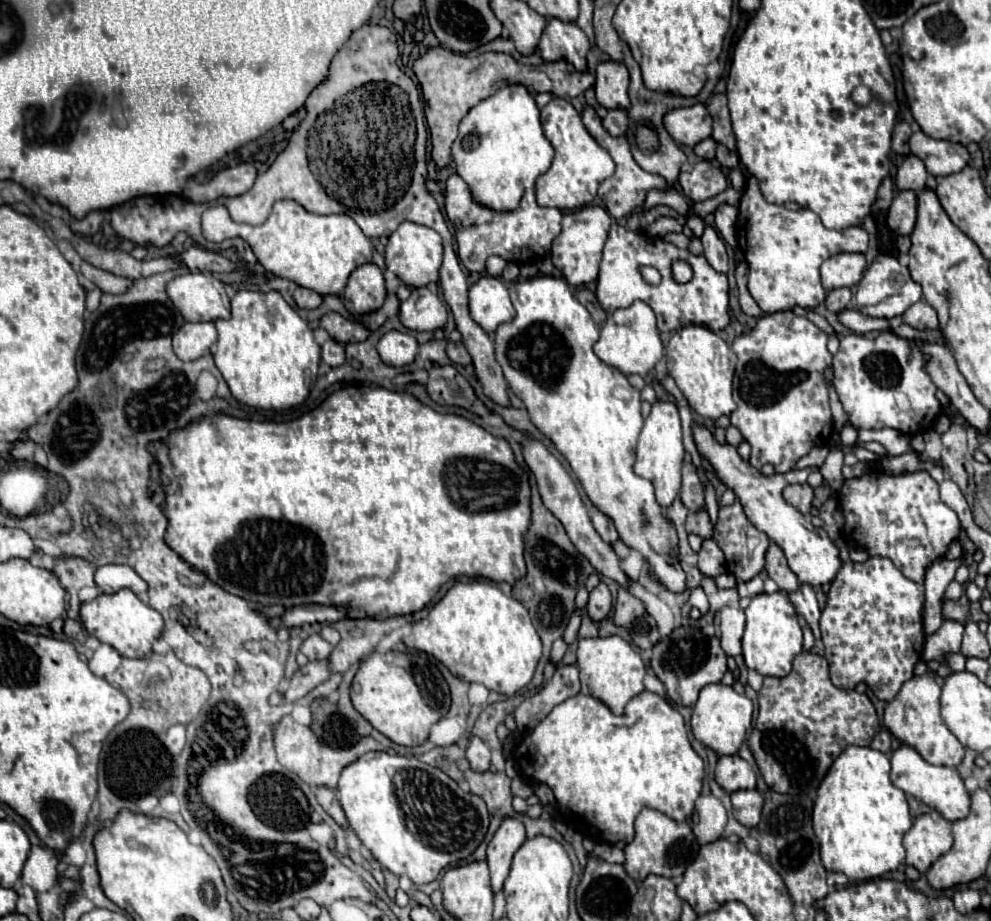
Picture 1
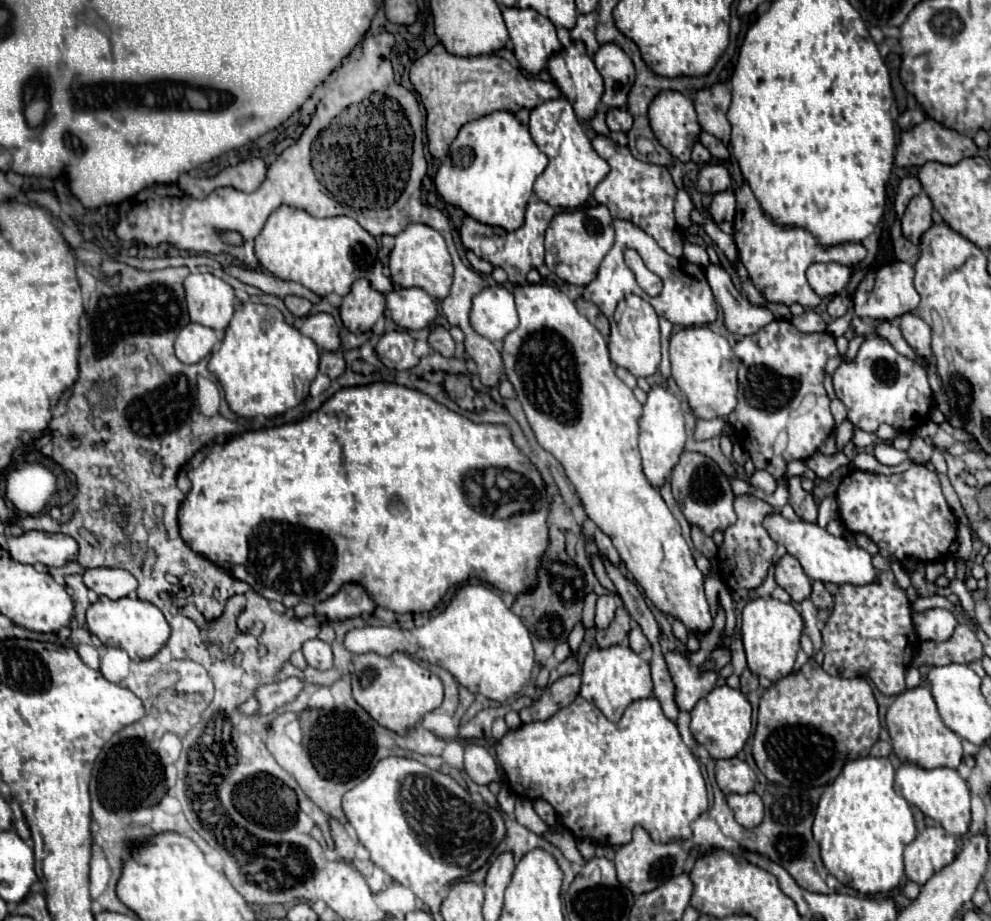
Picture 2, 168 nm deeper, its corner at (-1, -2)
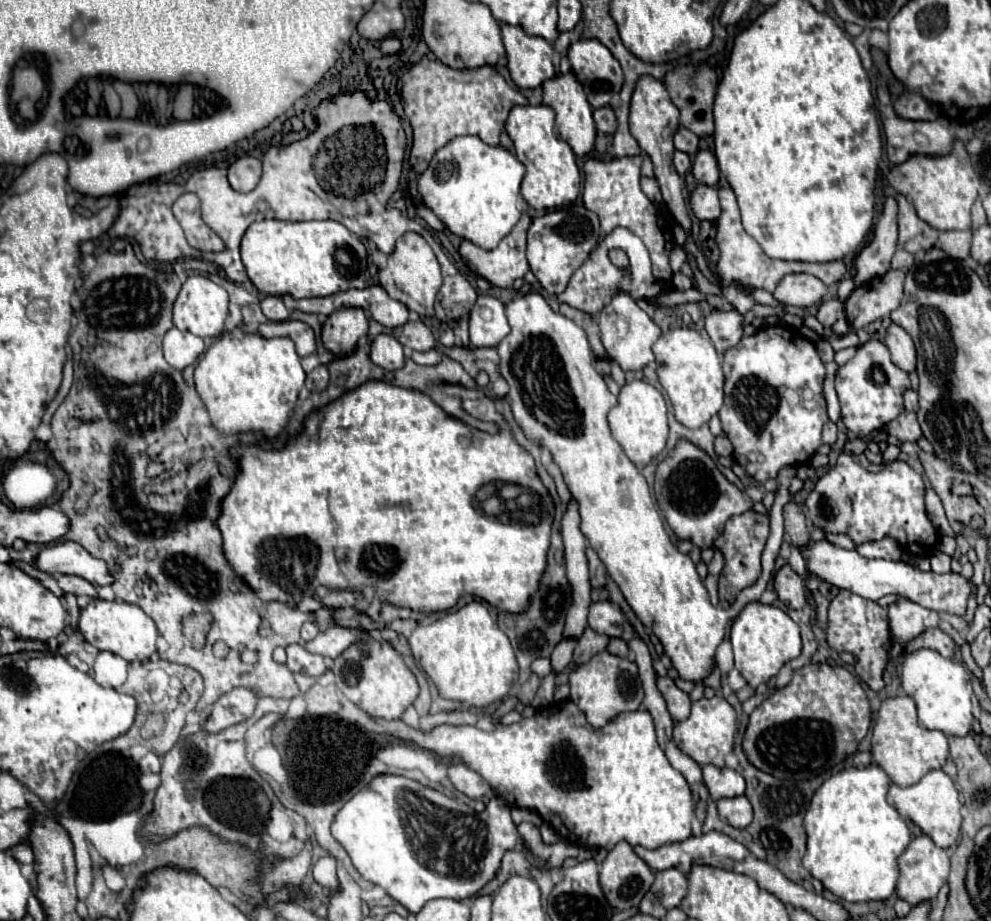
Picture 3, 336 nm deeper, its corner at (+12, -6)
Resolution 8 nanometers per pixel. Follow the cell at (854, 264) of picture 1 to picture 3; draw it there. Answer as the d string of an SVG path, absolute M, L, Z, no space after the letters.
M791 273L779 281L773 295L785 305L811 307L823 299L825 291L827 291L827 285L823 285L817 277L811 277L805 273Z

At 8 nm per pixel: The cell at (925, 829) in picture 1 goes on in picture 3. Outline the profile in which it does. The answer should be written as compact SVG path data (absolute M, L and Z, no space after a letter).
M921 835L909 843L909 847L899 857L901 877L897 883L897 897L907 901L909 905L919 905L925 901L933 901L939 889L947 883L949 875L949 855L945 849L939 849L927 835Z

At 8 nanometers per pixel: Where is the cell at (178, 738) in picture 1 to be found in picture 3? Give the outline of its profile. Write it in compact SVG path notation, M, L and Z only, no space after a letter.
M149 751L145 757L141 757L141 761L139 761L139 769L145 771L145 773L159 773L159 769L161 769L161 761L159 761L159 757L157 757L155 753Z

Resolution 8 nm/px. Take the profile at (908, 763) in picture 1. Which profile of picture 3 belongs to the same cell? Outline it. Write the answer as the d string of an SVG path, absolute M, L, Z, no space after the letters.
M929 771L929 773L927 773L927 775L925 775L925 777L923 777L923 779L919 781L919 783L915 783L915 785L911 785L911 787L897 787L897 785L891 785L891 789L889 789L889 793L887 793L887 801L889 801L889 803L891 803L891 805L893 805L893 807L895 807L895 809L897 809L897 811L899 811L901 815L903 815L903 817L907 817L907 819L911 819L911 821L913 821L913 823L915 823L915 825L917 825L917 827L919 827L919 829L921 829L921 831L923 831L923 833L925 833L927 837L931 837L931 839L933 839L933 843L935 843L937 847L941 847L941 849L945 849L945 851L947 851L947 855L949 855L949 872L950 872L950 860L954 853L954 849L958 843L961 843L961 839L963 839L963 831L961 830L960 830L960 839L959 839L959 829L963 829L963 797L961 797L961 793L959 793L959 789L957 789L957 777L959 777L959 771L957 771L957 775L955 775L955 779L952 779L953 781L951 781L951 777L949 777L949 775L945 775L943 771Z

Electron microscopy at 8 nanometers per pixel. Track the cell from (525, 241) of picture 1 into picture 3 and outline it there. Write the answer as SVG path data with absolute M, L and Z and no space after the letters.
M521 215L519 223L501 239L499 247L493 249L493 253L491 253L491 251L485 251L485 249L481 249L481 247L477 247L477 245L473 245L473 243L469 243L469 241L461 241L459 253L461 253L463 261L465 261L465 265L467 265L473 273L477 273L477 275L481 275L483 279L487 279L493 287L509 289L515 279L521 279L521 277L529 271L529 263L527 263L527 259L525 259L525 239L527 239L527 225L529 225L529 223L531 223L531 217L529 217L529 215Z

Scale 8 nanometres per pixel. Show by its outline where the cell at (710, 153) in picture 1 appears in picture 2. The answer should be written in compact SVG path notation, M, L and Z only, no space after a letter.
M698 141L698 143L694 145L694 149L692 149L692 161L698 163L698 165L704 165L704 163L710 163L710 161L712 161L710 151L708 151L700 141Z

